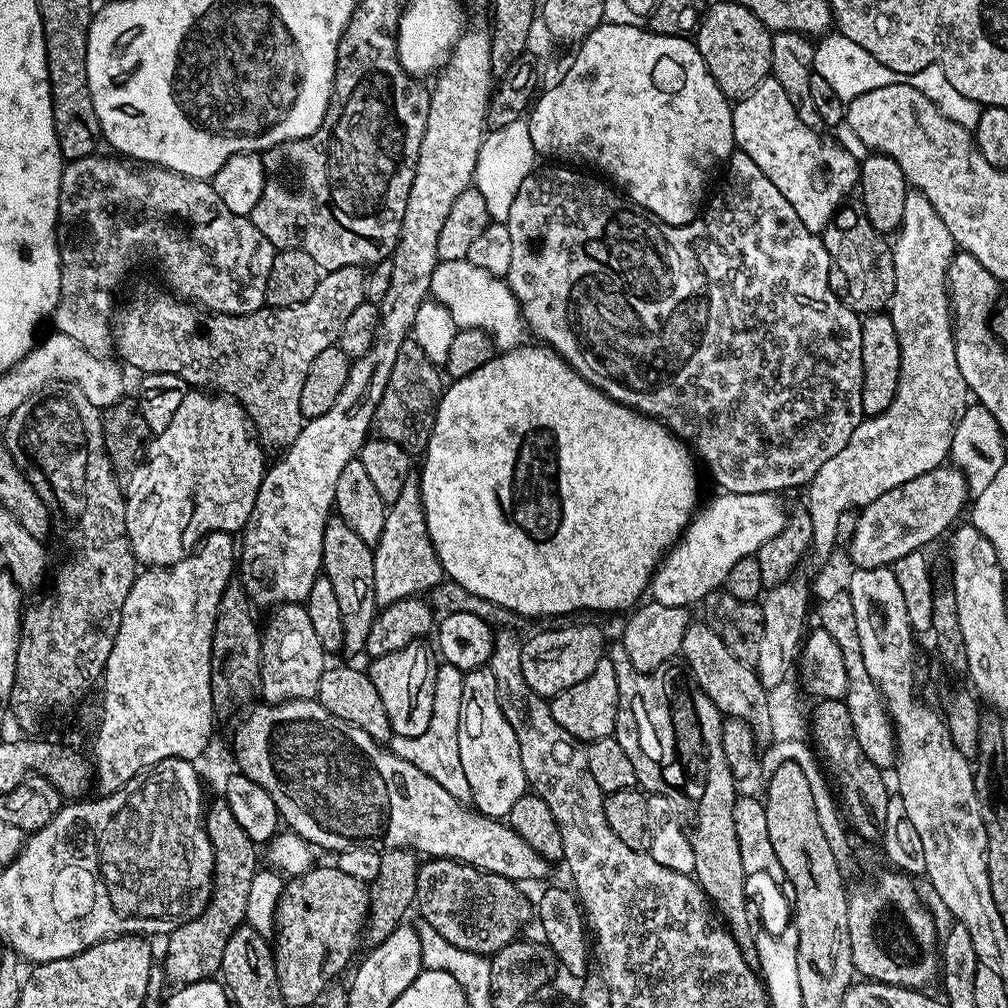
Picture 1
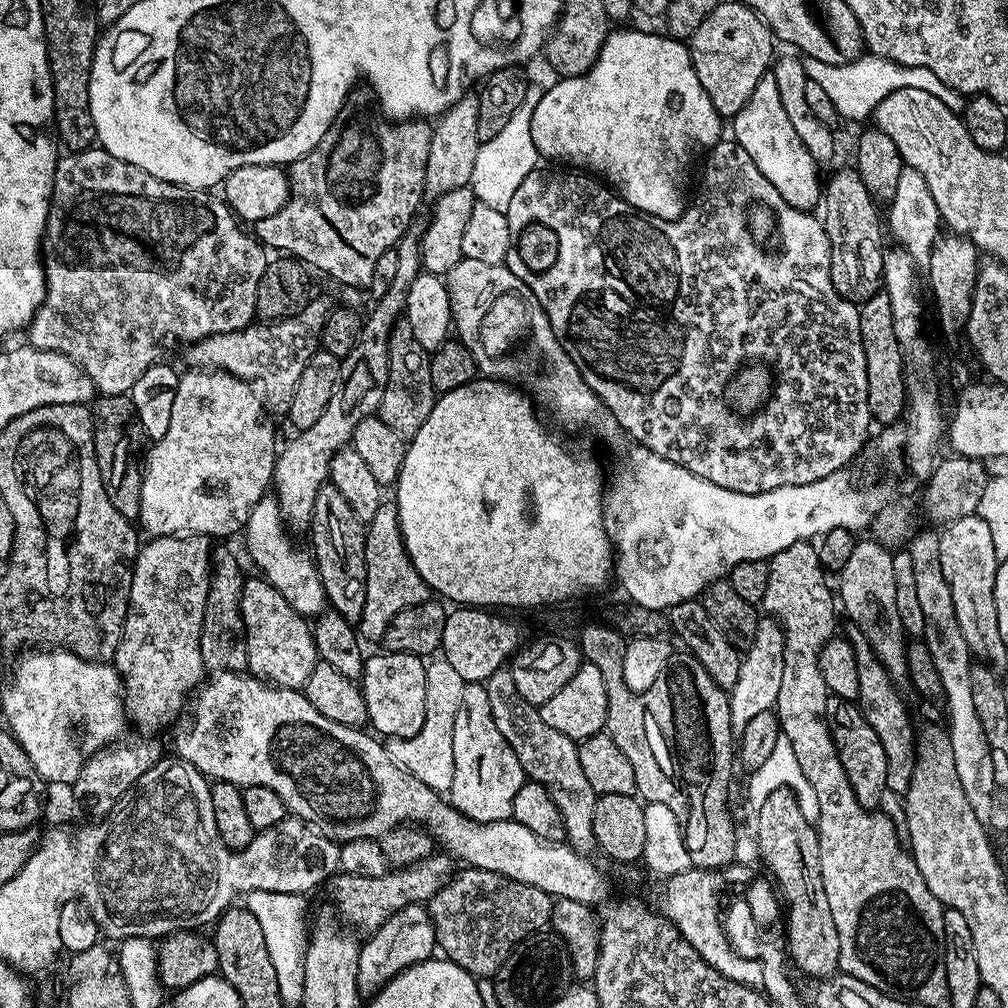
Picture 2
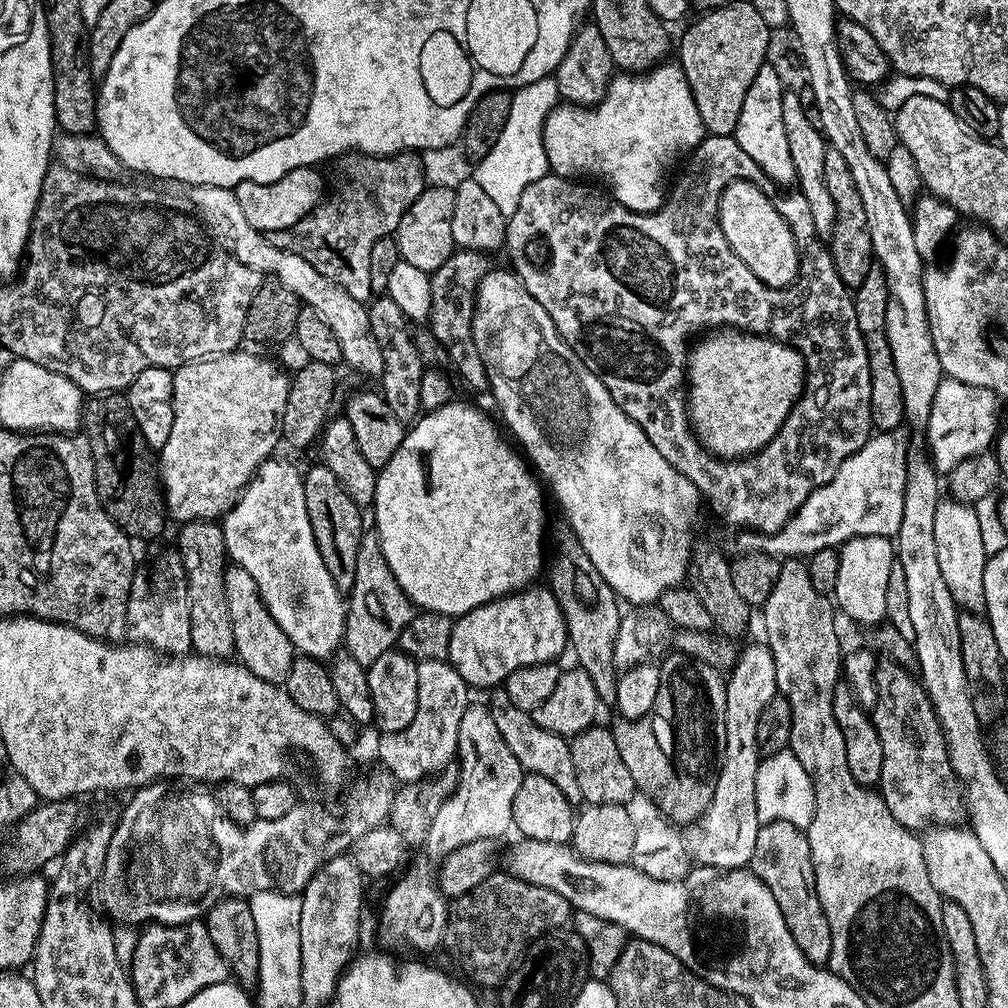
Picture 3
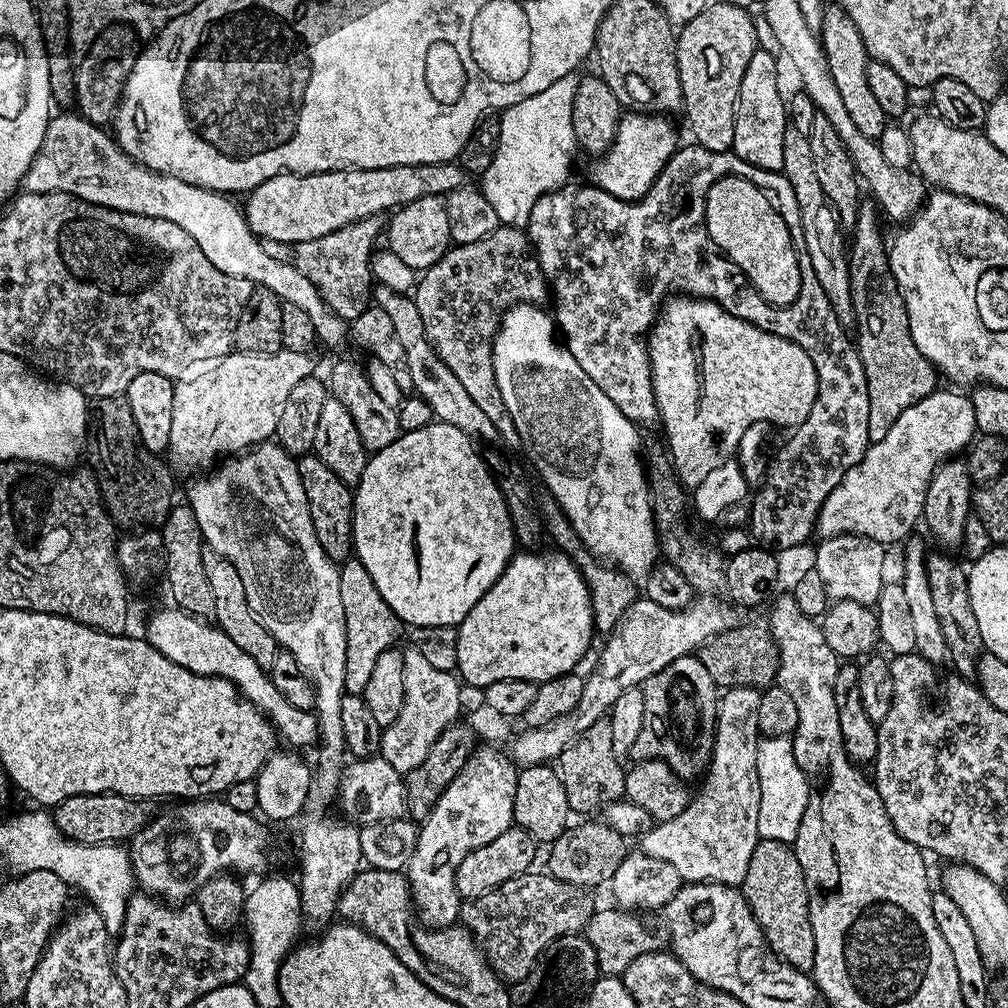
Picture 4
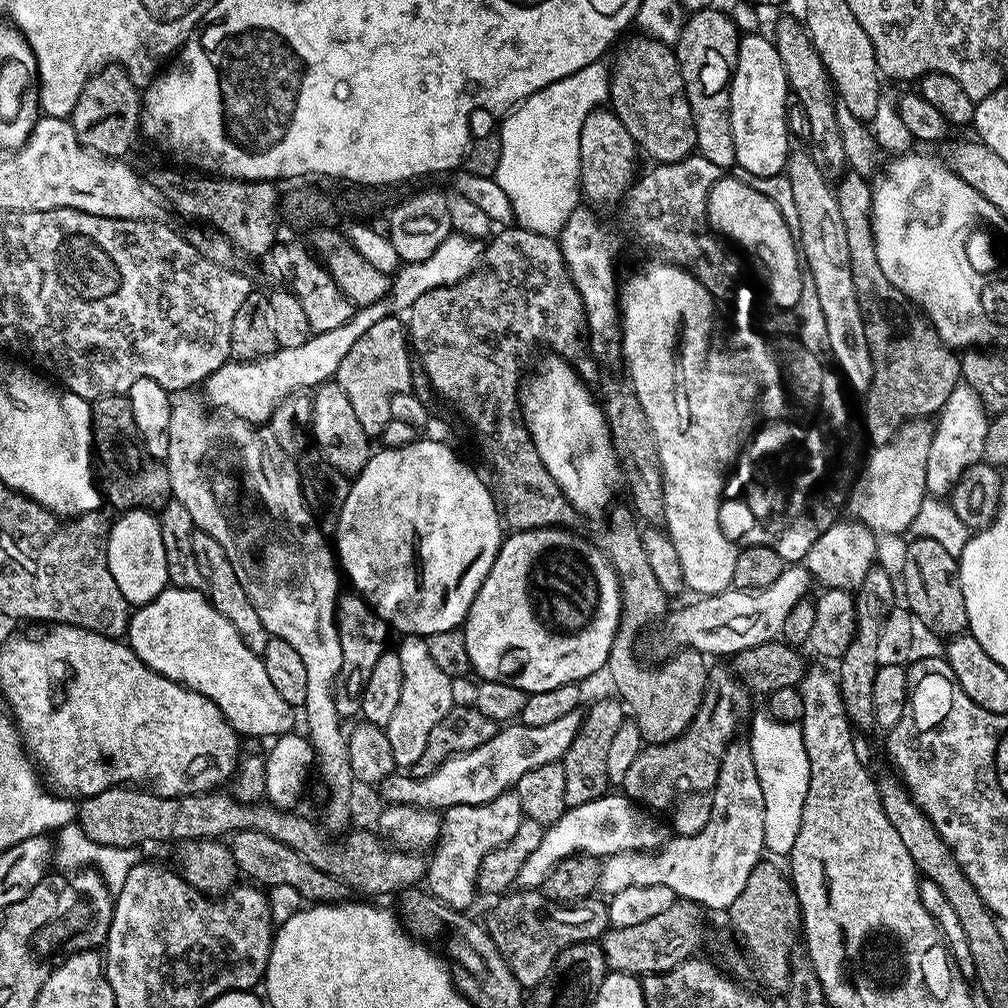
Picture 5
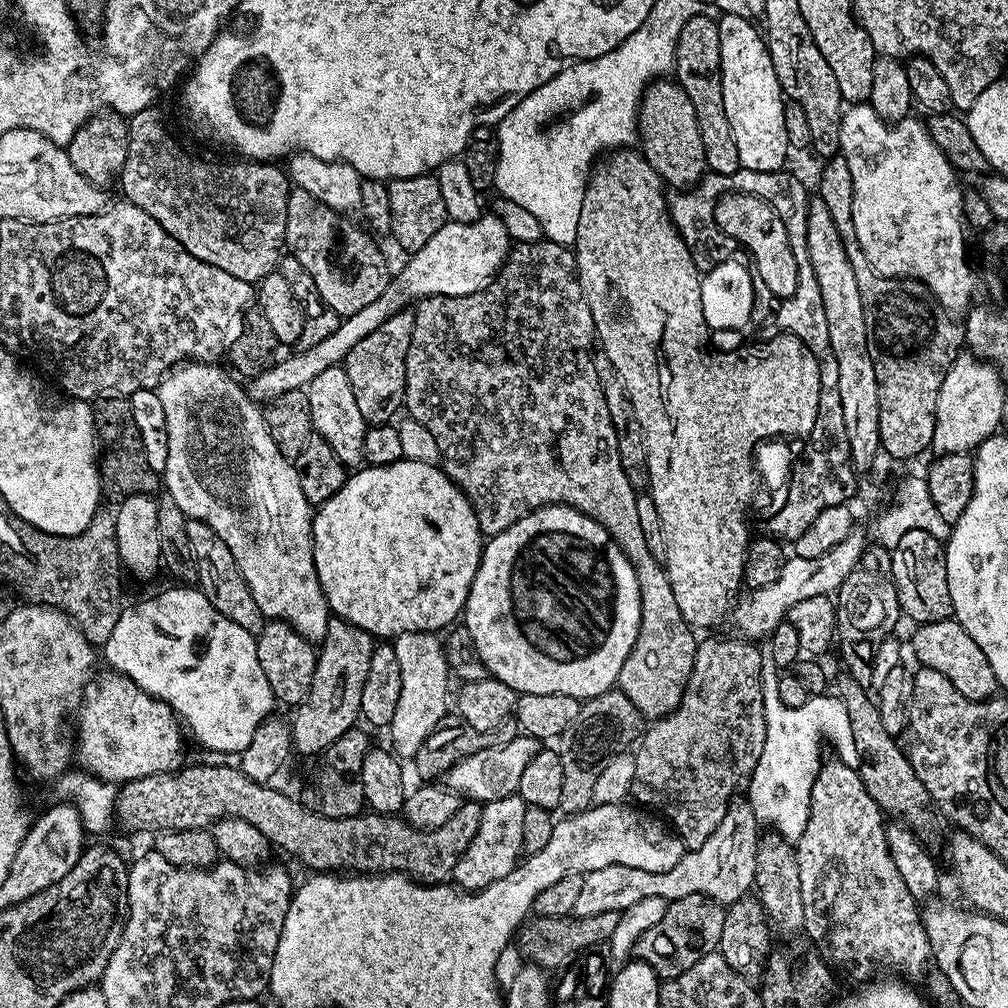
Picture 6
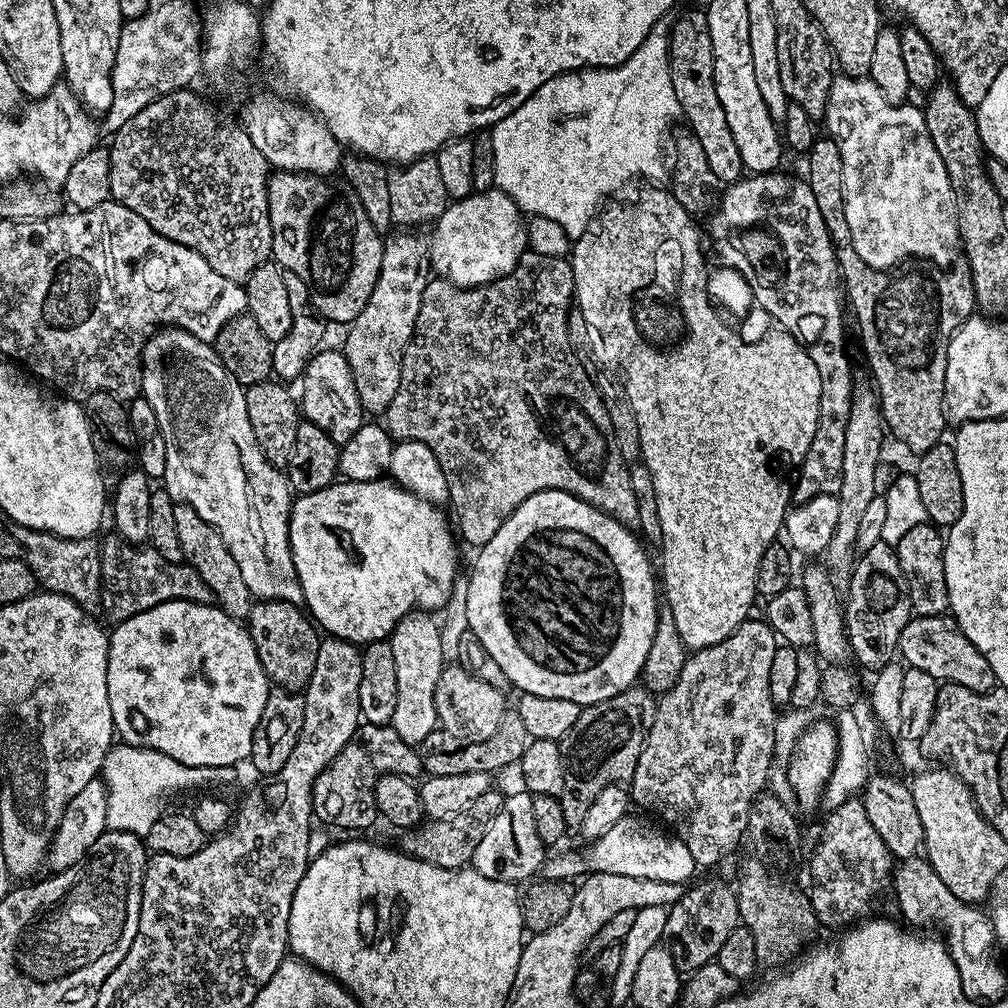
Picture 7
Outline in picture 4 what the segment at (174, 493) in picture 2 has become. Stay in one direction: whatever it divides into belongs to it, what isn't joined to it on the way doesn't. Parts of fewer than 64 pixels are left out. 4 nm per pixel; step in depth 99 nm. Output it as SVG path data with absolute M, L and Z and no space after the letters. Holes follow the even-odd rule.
M233 350L216 360L198 362L180 373L172 385L174 418L170 421L167 451L172 456L171 463L177 469L200 468L215 456L240 454L271 441L290 390L302 378L313 375L312 358L306 352L287 350L274 354Z

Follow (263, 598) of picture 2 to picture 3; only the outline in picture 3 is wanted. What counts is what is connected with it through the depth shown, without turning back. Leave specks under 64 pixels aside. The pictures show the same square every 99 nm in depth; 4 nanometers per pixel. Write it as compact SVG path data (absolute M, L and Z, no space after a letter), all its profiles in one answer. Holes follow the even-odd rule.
M225 567L224 593L226 610L230 614L230 626L234 628L235 659L243 664L246 670L250 670L250 674L271 684L283 685L287 681L298 653L292 647L290 638L282 634L282 626L278 626L278 622L270 618L260 597L258 586L254 586L254 578L250 578L250 574L246 574L246 570L241 568Z

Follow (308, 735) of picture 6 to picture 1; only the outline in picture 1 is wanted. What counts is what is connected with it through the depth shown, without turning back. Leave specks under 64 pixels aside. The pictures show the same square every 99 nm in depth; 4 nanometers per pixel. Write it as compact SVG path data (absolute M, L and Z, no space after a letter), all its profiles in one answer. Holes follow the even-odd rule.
M415 479L402 486L402 494L387 505L386 526L382 538L374 545L374 590L377 605L393 604L407 596L419 597L431 593L445 579L444 567L436 556L432 539L426 526L426 514L420 497L420 486Z

